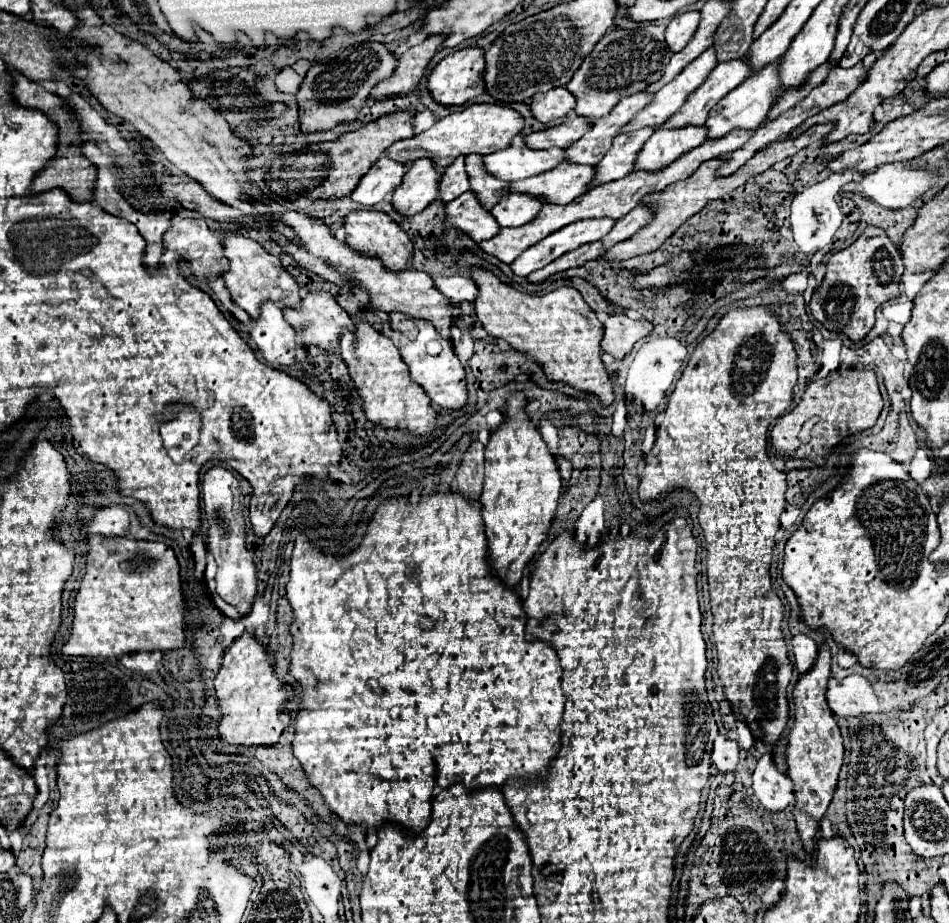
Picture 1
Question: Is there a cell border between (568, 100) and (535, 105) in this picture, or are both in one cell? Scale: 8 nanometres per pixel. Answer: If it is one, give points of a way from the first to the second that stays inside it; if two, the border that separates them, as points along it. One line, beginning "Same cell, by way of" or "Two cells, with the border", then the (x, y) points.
Same cell, by way of (550, 111)

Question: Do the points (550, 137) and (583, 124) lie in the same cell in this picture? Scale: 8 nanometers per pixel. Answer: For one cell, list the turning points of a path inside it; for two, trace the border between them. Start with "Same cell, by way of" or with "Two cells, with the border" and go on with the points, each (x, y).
Same cell, by way of (568, 134)

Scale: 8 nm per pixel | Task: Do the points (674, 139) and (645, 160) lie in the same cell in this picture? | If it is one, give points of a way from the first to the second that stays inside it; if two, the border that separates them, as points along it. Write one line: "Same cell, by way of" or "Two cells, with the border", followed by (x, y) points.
Same cell, by way of (659, 136)

